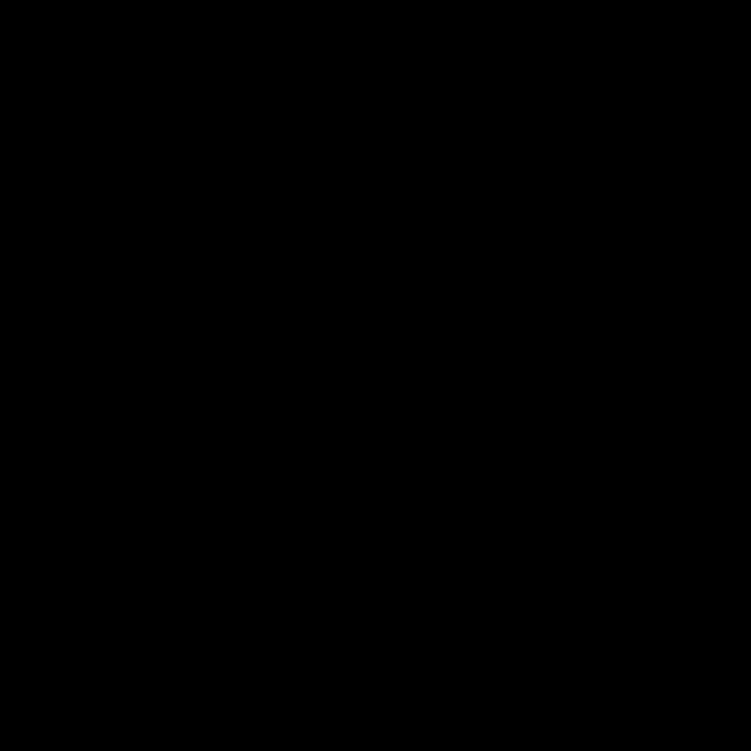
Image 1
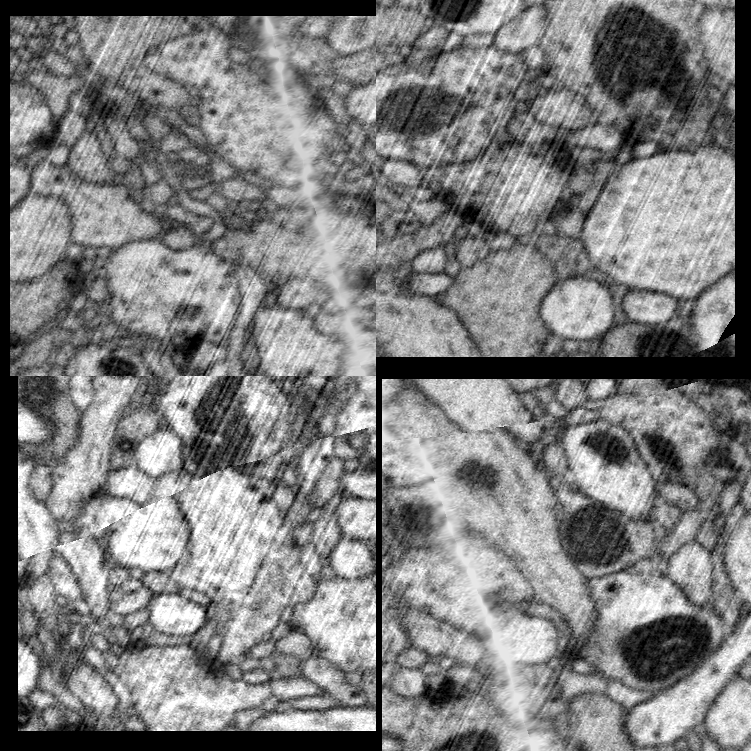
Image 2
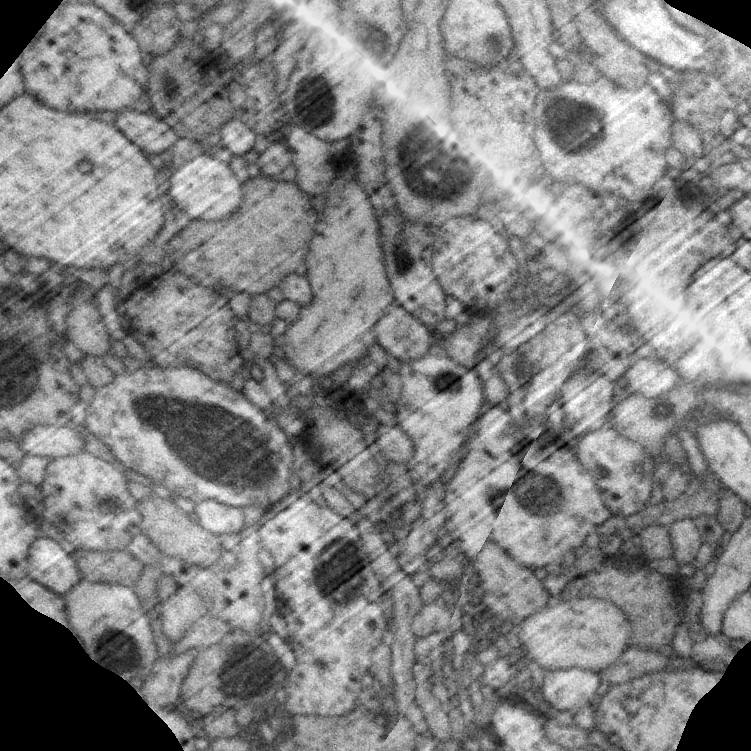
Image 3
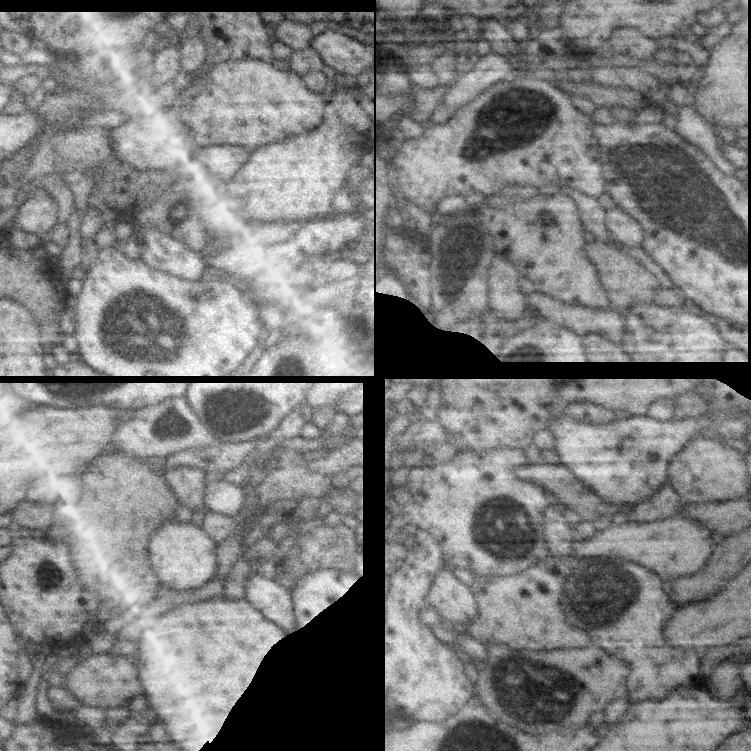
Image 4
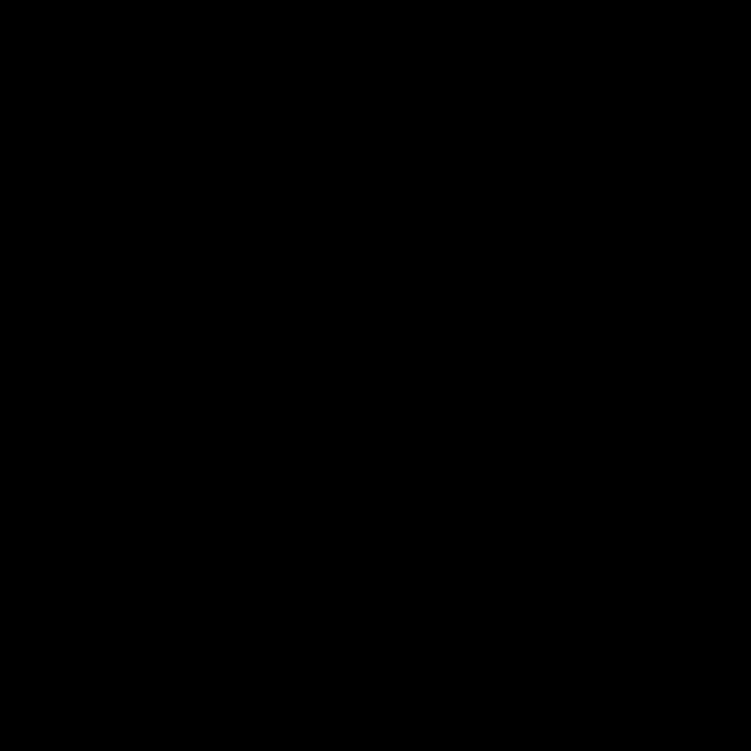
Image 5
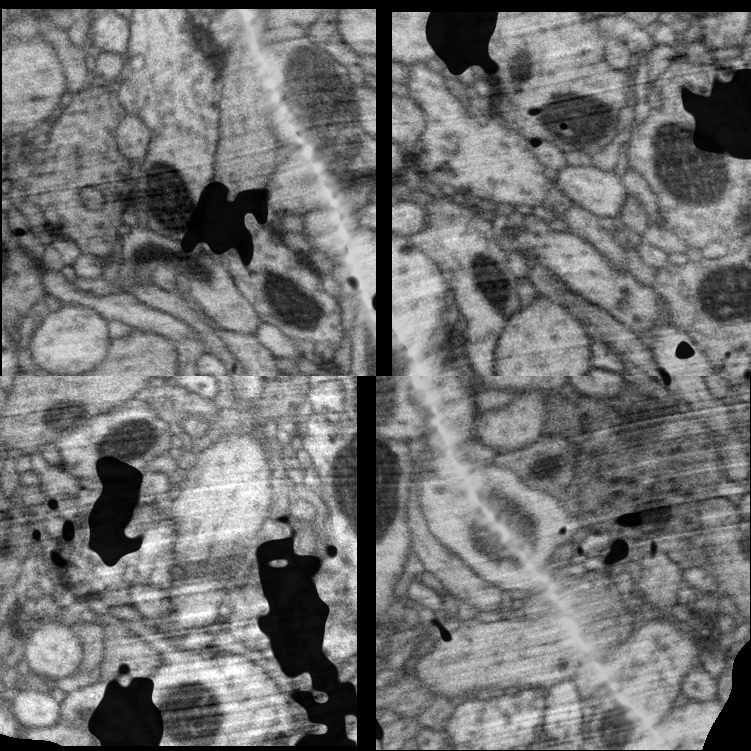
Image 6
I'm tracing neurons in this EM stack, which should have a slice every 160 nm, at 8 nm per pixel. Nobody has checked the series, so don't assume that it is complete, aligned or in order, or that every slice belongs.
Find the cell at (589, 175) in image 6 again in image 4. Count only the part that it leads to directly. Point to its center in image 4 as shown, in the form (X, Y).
(346, 56)

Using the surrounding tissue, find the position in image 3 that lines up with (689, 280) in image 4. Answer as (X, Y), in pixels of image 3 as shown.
(137, 465)

